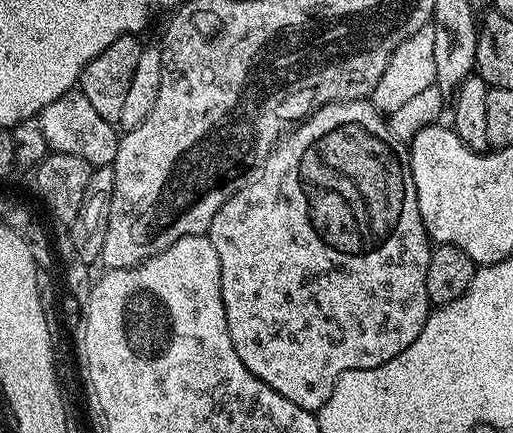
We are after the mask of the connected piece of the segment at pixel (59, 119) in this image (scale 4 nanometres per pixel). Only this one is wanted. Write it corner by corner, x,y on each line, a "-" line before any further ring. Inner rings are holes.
80,89
68,91
63,97
51,101
51,105
41,110
39,118
50,152
72,153
74,157
83,157
83,161
94,168
107,167
115,161
118,128
99,117
99,112
93,108
91,101
87,101
87,97
83,97

